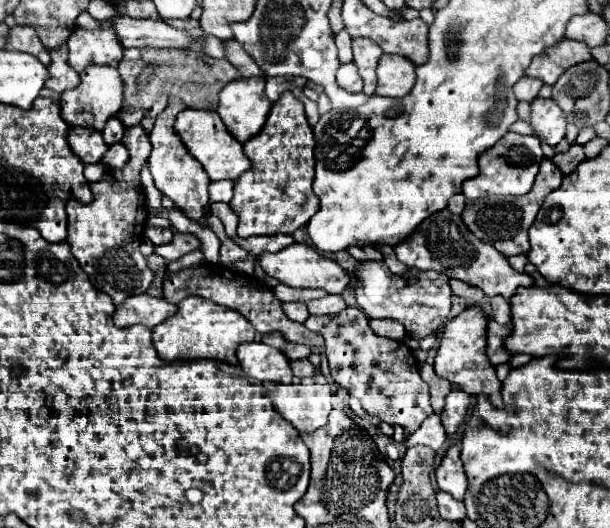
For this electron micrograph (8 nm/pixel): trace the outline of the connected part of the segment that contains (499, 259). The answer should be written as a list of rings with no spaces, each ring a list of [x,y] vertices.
[[[447,209],[433,213],[419,225],[407,239],[403,239],[399,245],[393,247],[395,255],[401,263],[407,267],[417,267],[423,271],[437,271],[447,275],[449,279],[459,279],[469,285],[479,287],[487,297],[501,295],[505,299],[511,299],[515,295],[517,287],[531,287],[535,281],[527,273],[517,273],[507,257],[499,253],[493,245],[483,243],[479,237],[475,237],[467,225],[463,225],[459,215],[449,213]]]

